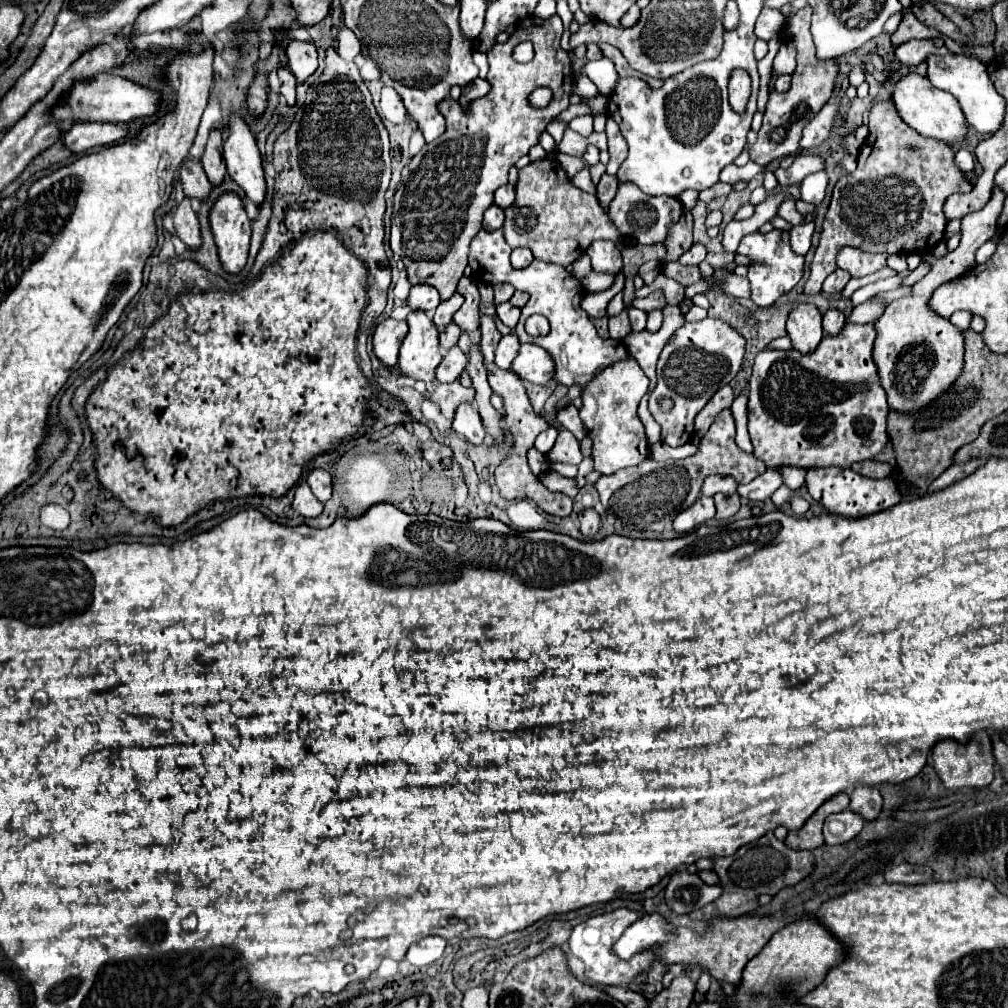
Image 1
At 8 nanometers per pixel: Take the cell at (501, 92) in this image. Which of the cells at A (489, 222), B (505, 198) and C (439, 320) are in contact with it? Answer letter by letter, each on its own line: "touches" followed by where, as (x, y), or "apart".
A: touches (483, 215)
B: touches (496, 190)
C: touches (443, 301)

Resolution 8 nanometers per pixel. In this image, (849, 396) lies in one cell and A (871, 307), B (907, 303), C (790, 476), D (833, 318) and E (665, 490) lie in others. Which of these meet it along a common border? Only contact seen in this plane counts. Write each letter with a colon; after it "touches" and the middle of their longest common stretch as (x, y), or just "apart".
A: touches (860, 323)
B: touches (877, 367)
C: touches (792, 466)
D: touches (837, 333)
E: touches (759, 459)

